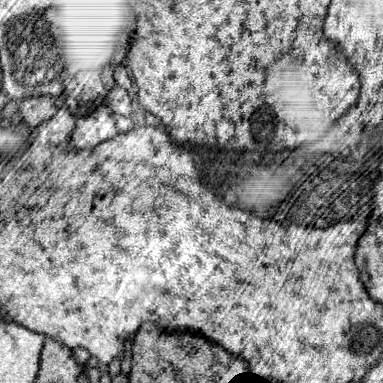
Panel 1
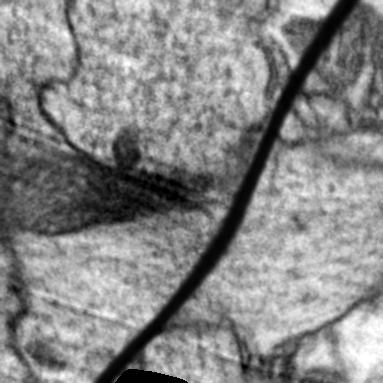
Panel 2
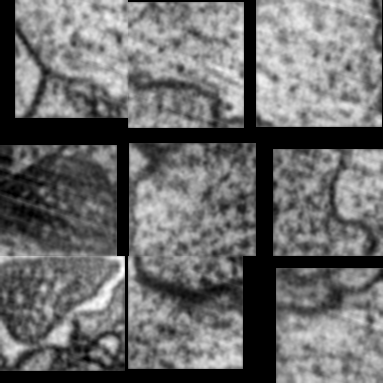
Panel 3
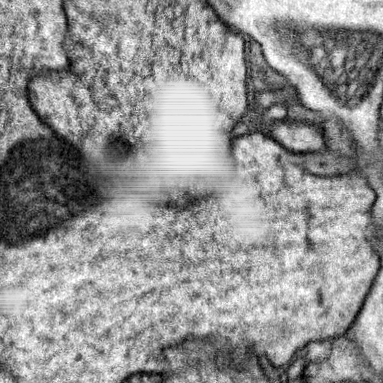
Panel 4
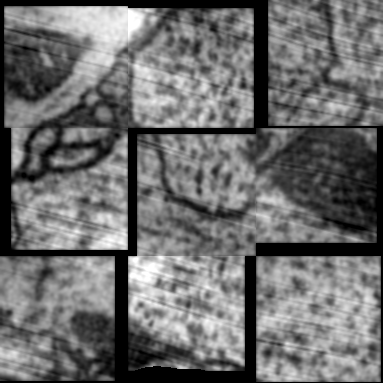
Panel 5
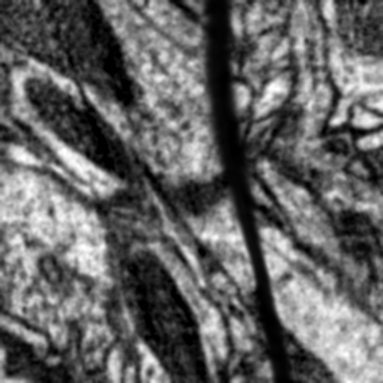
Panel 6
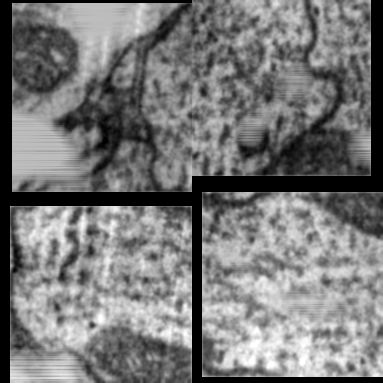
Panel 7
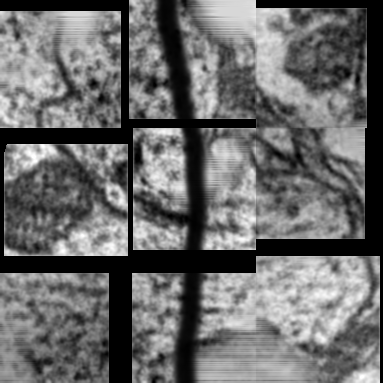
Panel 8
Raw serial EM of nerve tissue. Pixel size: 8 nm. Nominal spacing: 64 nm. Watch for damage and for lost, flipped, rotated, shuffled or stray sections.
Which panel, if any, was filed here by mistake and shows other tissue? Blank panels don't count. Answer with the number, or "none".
6

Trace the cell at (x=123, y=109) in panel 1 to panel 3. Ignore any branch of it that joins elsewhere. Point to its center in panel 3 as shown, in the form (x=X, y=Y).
(x=110, y=343)

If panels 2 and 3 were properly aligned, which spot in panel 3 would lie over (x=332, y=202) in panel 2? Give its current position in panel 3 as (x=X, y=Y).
(x=321, y=343)

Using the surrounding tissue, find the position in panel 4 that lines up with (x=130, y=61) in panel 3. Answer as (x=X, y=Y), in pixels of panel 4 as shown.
(x=243, y=315)

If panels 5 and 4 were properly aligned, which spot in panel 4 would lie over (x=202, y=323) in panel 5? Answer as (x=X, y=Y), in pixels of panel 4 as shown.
(x=167, y=334)

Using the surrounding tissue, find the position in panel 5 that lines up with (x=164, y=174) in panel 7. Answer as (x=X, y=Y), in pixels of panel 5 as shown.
(x=172, y=180)

